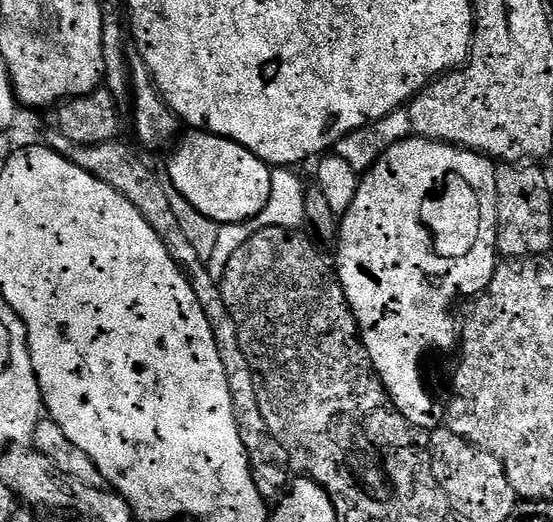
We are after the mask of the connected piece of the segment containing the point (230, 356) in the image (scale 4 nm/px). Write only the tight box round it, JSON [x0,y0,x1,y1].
[50,136,290,487]

